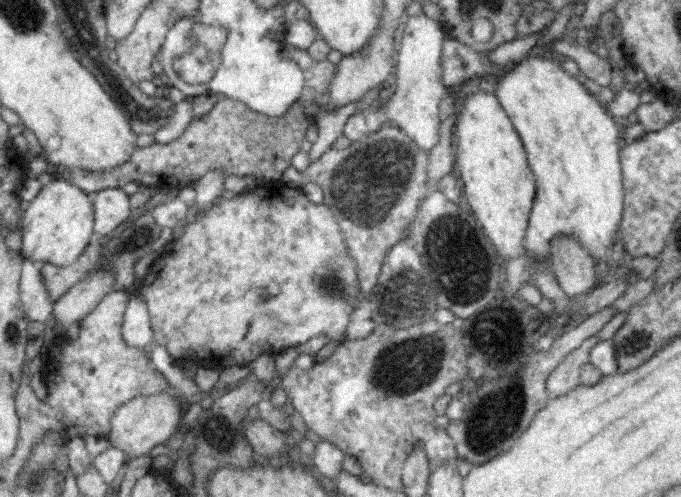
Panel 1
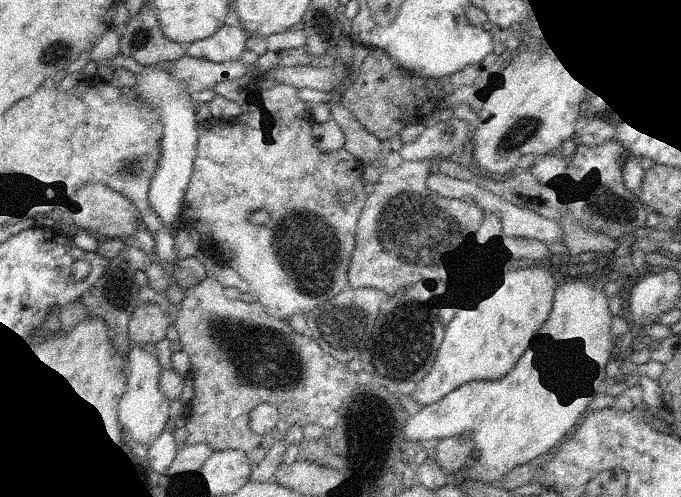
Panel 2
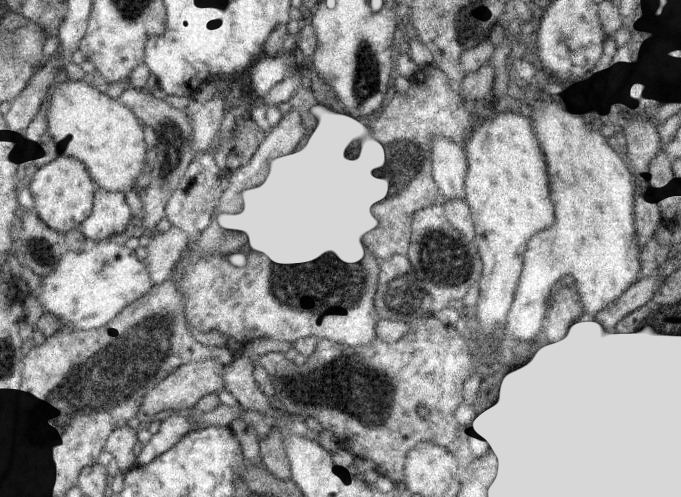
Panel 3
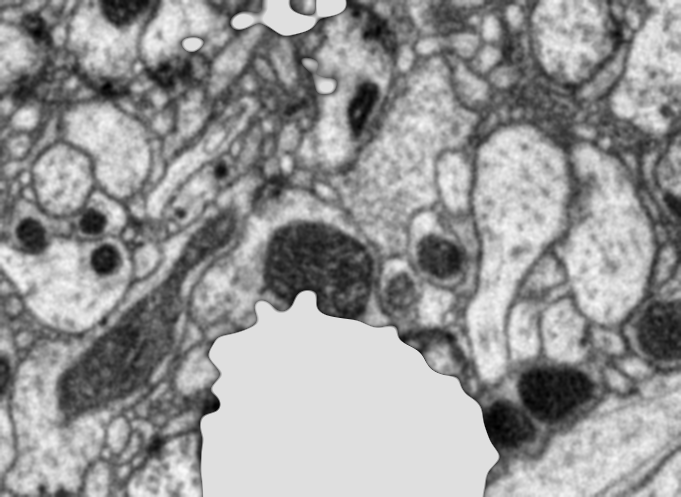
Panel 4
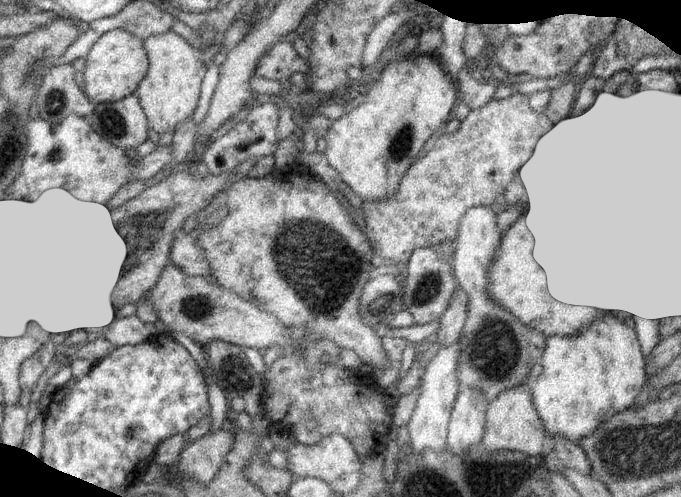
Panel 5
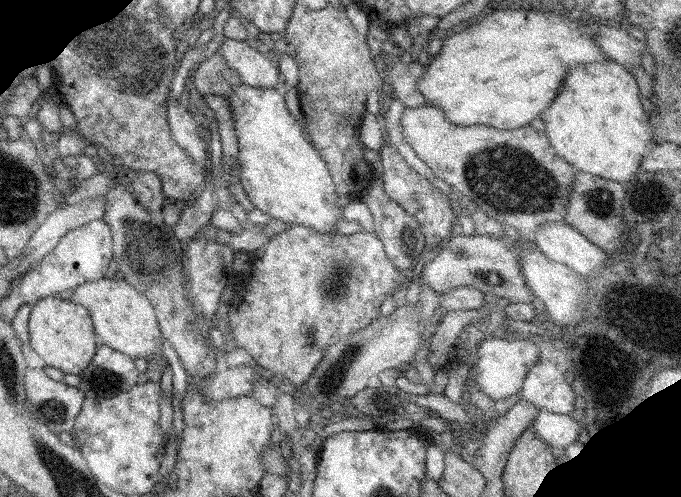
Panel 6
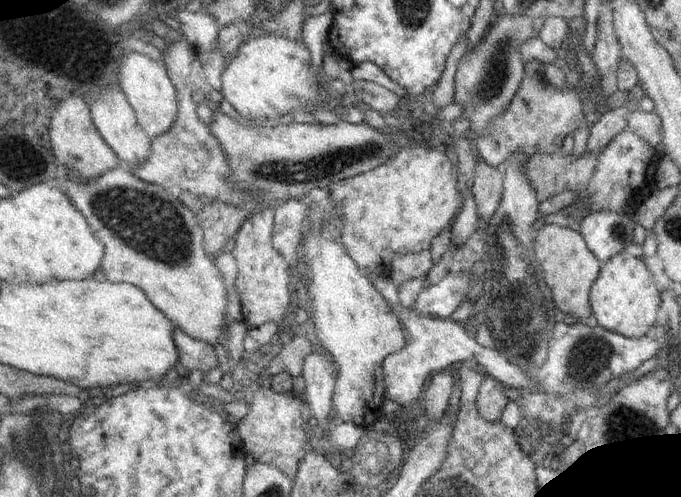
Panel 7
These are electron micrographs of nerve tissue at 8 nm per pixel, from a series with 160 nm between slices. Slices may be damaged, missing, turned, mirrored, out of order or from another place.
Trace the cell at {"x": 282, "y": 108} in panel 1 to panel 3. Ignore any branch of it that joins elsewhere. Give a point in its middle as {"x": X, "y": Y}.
{"x": 206, "y": 38}

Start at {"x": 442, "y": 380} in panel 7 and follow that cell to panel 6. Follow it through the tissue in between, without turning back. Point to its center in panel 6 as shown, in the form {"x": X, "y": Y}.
{"x": 184, "y": 129}

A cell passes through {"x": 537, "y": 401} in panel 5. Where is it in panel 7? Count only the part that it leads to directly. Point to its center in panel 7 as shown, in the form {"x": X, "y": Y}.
{"x": 35, "y": 235}

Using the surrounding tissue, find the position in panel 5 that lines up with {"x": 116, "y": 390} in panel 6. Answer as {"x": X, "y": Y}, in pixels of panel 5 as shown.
{"x": 103, "y": 131}

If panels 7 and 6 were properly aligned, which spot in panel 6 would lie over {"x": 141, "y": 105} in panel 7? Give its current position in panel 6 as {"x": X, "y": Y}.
{"x": 582, "y": 295}

